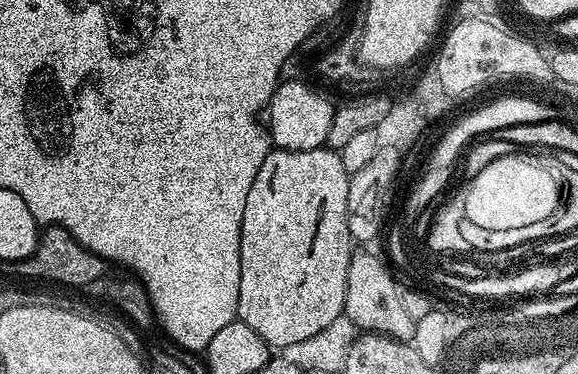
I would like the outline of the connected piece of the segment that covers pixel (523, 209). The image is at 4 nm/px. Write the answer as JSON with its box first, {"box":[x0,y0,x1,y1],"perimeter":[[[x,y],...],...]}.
{"box":[466,151,554,229],"perimeter":[[[518,151],[498,157],[484,171],[469,178],[468,184],[470,204],[466,210],[481,227],[510,229],[510,225],[530,225],[530,221],[538,221],[538,217],[546,217],[554,209],[554,181],[550,181],[550,173],[530,165],[530,161],[518,161]]]}

